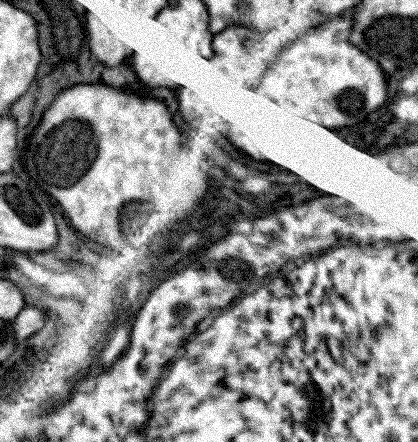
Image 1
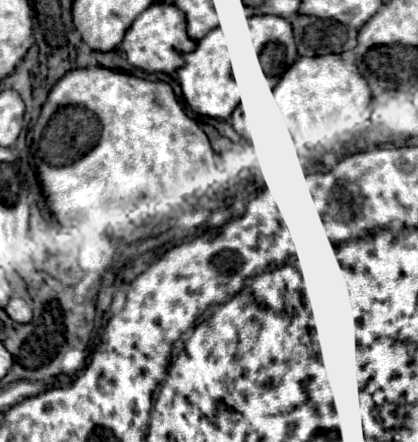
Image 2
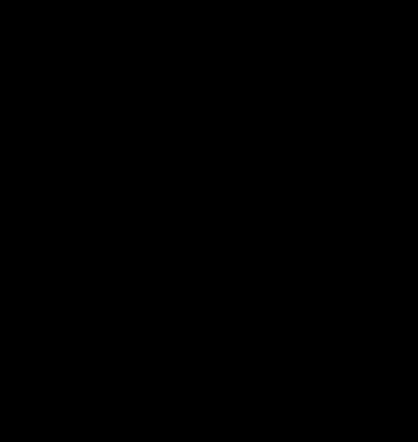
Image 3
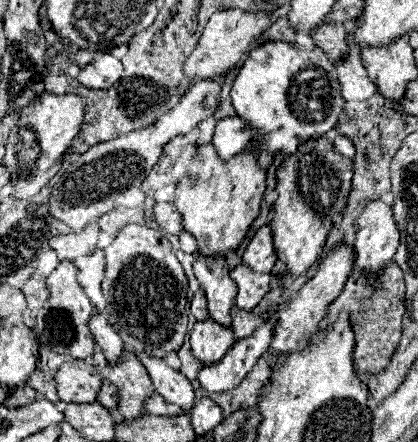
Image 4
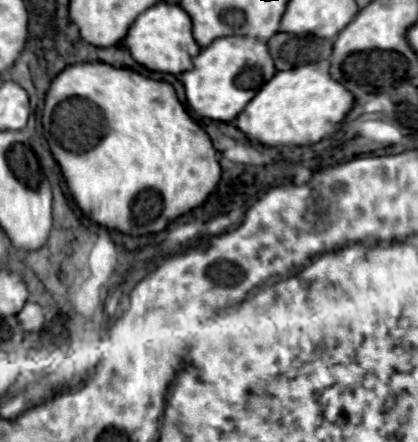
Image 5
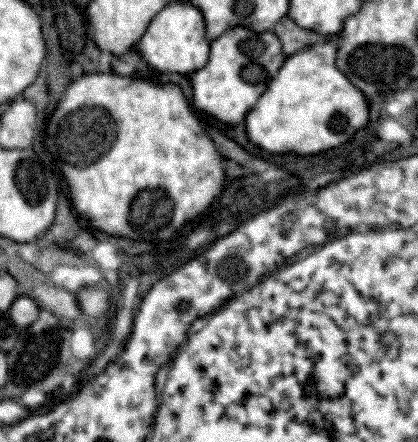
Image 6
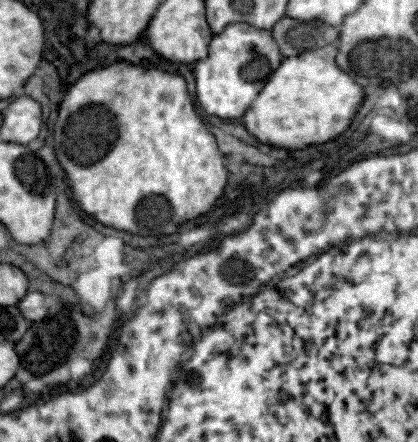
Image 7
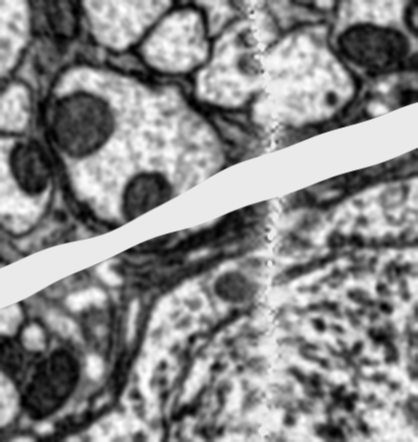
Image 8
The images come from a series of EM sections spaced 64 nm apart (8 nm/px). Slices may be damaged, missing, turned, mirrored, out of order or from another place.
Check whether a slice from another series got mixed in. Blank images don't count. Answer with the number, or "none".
4

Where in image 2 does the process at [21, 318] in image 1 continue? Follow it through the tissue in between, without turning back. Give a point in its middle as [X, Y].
[20, 311]

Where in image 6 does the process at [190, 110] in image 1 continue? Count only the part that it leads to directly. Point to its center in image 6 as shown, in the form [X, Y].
[217, 89]

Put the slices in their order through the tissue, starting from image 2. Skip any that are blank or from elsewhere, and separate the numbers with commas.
2, 5, 7, 8, 6, 1

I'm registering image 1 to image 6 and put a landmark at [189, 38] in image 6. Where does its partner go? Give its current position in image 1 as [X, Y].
[195, 27]

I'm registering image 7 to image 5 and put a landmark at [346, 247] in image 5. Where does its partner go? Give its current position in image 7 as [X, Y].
[351, 242]

